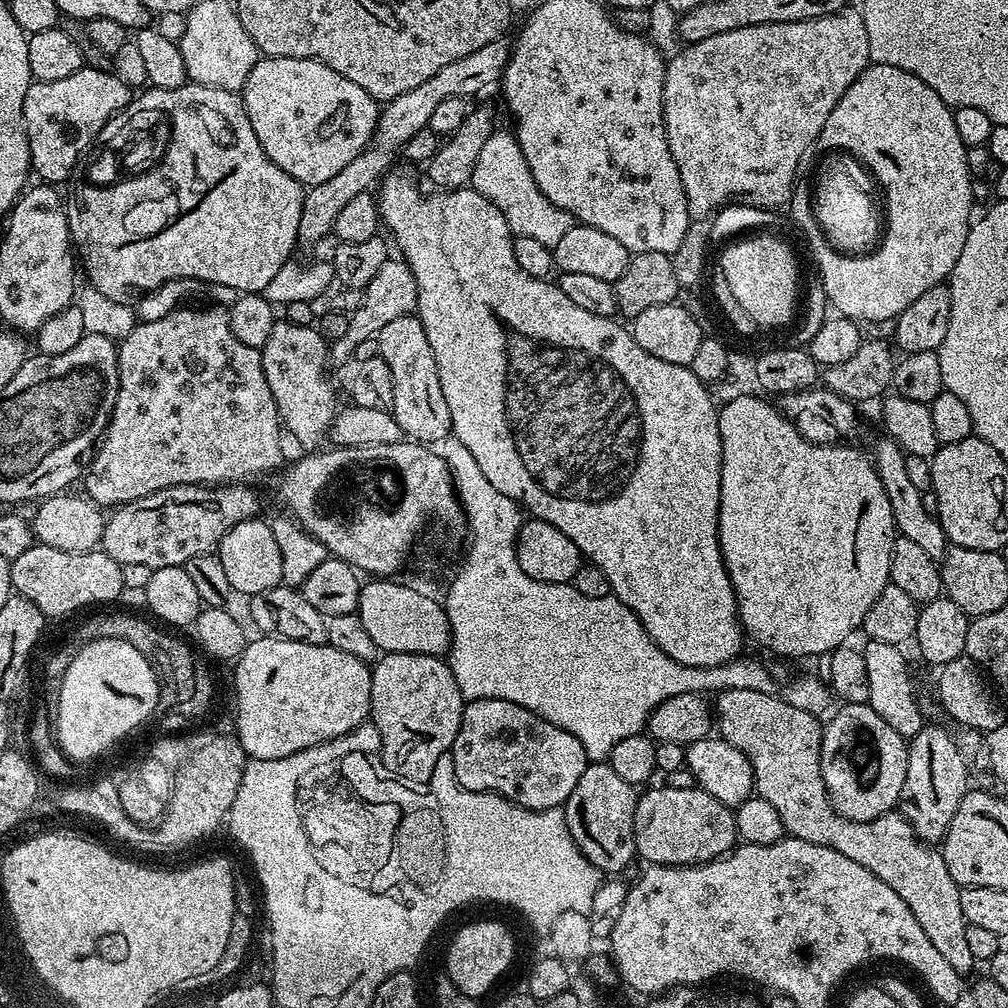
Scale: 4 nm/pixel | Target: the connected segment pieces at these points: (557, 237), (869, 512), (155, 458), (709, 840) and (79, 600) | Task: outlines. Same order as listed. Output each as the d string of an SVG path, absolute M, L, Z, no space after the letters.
M496 130L487 139L474 165L470 187L502 210L502 218L506 218L513 236L535 238L542 242L542 246L555 249L556 244L562 242L566 230L574 226L574 217L566 210L554 207L538 190L530 174L530 166L526 166L526 158L511 131Z
M760 394L738 396L727 401L718 412L718 426L722 438L722 482L720 483L720 509L718 510L718 534L720 549L730 582L736 591L736 609L740 626L764 648L780 656L820 656L830 654L845 643L852 631L863 629L864 619L874 606L878 594L890 583L890 554L898 535L894 514L890 510L890 498L882 486L871 455L860 448L851 448L848 442L839 444L815 444L805 438L779 407L767 404Z
M194 306L178 307L158 321L137 323L129 336L119 341L116 353L118 354L120 389L114 402L112 419L108 421L108 429L104 431L103 437L82 477L82 485L84 484L85 488L83 488L83 491L88 499L105 509L115 509L121 504L129 504L132 500L142 498L146 494L154 494L158 490L179 484L210 484L213 486L229 482L248 484L253 482L252 480L258 479L263 472L274 471L273 473L275 473L285 463L284 452L280 449L280 432L282 436L280 415L278 414L278 406L274 402L274 394L270 394L270 385L266 383L266 374L262 372L260 349L246 346L246 342L238 342L238 338L234 338L234 330L230 330L228 325L228 313L223 307L190 307Z
M667 786L660 788L649 787L648 793L641 795L634 810L634 830L632 837L636 843L636 856L648 861L649 865L665 864L666 866L684 867L686 864L705 864L711 860L719 860L727 856L737 847L736 814L733 809L726 807L718 798L710 798L701 788L672 789Z
M36 542L31 548L26 550L26 554L18 554L10 562L12 569L12 586L19 595L25 596L46 618L52 616L68 616L71 612L76 612L79 608L88 608L91 604L96 606L108 606L111 600L116 600L120 592L125 591L122 582L122 565L114 562L103 550L93 550L90 552L67 552L66 550L54 550L50 546Z

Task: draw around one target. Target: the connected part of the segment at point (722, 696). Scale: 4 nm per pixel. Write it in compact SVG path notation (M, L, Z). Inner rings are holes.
M725 690L719 693L715 700L715 731L721 740L730 742L730 746L742 750L742 754L750 758L756 783L755 795L766 798L766 802L770 802L770 806L778 810L778 818L782 818L785 833L794 840L830 846L838 850L838 854L846 854L846 858L858 862L858 866L866 866L870 874L882 878L882 882L886 882L886 886L890 886L890 890L894 890L894 894L898 894L898 898L902 898L902 902L910 906L910 914L918 918L918 926L922 926L926 938L930 938L930 943L940 951L942 958L946 958L946 962L950 962L950 966L954 966L956 972L967 974L972 967L977 967L978 962L974 954L970 954L966 939L969 924L962 914L961 887L954 882L954 878L950 878L950 870L946 870L943 855L933 845L918 839L910 822L906 822L906 818L901 816L899 811L893 810L866 822L847 820L845 816L836 813L820 773L822 724L821 721L816 721L819 720L817 713L798 710L786 703L783 695L762 690Z

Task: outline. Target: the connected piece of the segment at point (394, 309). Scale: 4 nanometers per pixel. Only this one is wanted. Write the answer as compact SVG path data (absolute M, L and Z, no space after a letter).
M389 258L378 269L378 274L374 274L374 278L370 278L370 282L362 291L364 293L362 302L348 317L346 335L338 338L331 345L330 360L333 365L349 363L358 342L363 342L364 339L371 336L379 336L382 326L394 322L394 318L411 316L415 313L418 302L418 282L414 282L414 274L403 258Z

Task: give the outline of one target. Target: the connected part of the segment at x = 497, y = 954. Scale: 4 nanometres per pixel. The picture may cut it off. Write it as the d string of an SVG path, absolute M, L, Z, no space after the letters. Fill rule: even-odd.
M472 920L452 936L444 956L446 974L462 994L483 998L508 972L516 956L516 940L500 920Z

